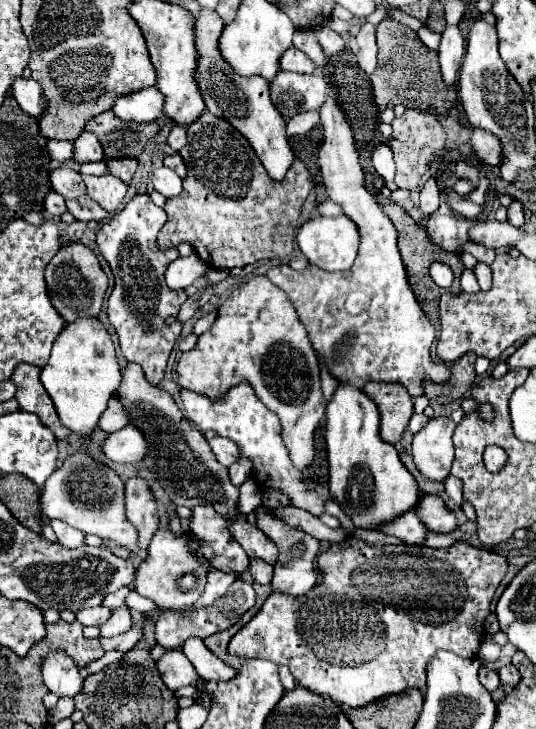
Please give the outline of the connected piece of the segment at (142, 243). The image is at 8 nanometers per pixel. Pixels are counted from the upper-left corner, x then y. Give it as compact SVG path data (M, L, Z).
M138 193L122 211L100 227L96 237L98 249L110 263L116 281L108 299L108 319L118 333L122 355L128 361L138 363L152 385L158 385L164 379L168 355L182 331L180 323L174 321L168 325L166 319L176 317L180 305L186 301L184 291L172 291L164 281L166 267L180 257L176 247L166 251L158 247L158 231L164 227L164 223L166 211L156 207L148 193Z

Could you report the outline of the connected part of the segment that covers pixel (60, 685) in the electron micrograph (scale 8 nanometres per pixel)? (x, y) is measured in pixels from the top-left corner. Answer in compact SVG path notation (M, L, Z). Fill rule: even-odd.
M62 651L50 653L46 657L42 663L42 675L48 691L58 697L76 697L82 691L84 679L80 675L80 669Z

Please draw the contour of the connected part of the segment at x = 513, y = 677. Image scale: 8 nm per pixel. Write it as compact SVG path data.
M504 665L498 673L500 673L500 681L504 685L512 685L514 687L514 683L520 681L520 673L518 673L518 669L514 665Z

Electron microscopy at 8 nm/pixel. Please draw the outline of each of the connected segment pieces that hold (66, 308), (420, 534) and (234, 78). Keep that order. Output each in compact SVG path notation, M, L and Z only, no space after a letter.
M74 241L56 253L56 257L46 267L46 283L52 305L66 323L76 321L78 317L96 317L102 309L102 299L108 289L108 277L102 271L94 251L80 241Z
M406 511L404 515L398 515L392 521L378 525L376 531L384 533L384 535L394 535L408 545L422 545L424 537L428 533L428 529L420 523L420 519L414 515L414 511Z
M200 9L200 13L196 15L196 21L194 21L196 39L194 41L196 41L196 51L198 51L198 67L194 71L194 79L198 83L206 109L212 115L228 119L228 123L232 123L252 143L268 175L280 181L284 179L286 171L290 169L294 161L294 155L286 139L286 121L280 115L280 111L274 107L270 99L270 83L264 77L260 75L242 77L224 61L220 47L218 47L218 39L220 39L224 25L226 25L224 19L212 9Z

